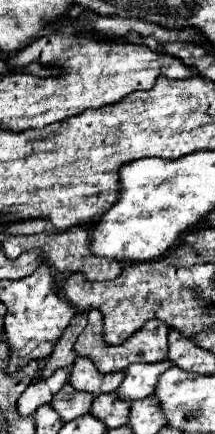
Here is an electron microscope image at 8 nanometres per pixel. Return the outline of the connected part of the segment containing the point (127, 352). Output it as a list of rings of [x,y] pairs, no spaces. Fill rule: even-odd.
[[[88,309],[88,325],[86,329],[80,333],[74,349],[80,357],[90,357],[94,361],[94,365],[98,367],[100,373],[114,373],[114,371],[124,371],[128,365],[132,363],[158,363],[164,361],[168,357],[168,327],[164,327],[162,321],[146,321],[144,327],[134,333],[130,339],[126,339],[122,345],[108,345],[102,337],[104,337],[104,329],[102,325],[90,325],[90,309]]]

